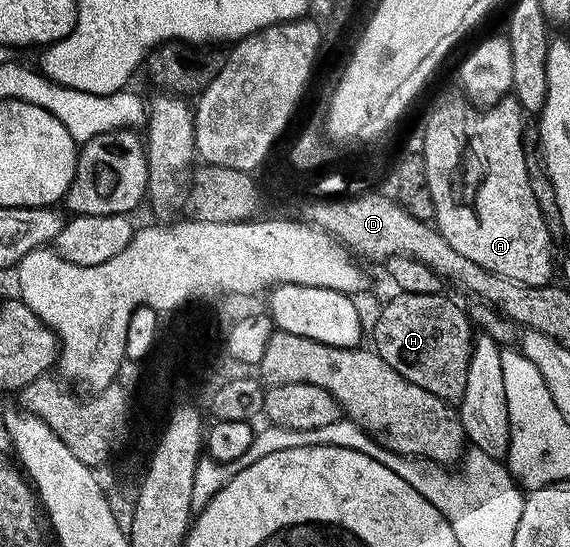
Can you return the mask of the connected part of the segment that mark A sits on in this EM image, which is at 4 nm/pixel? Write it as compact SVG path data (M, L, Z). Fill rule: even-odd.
M512 94L483 111L488 120L484 120L484 132L480 132L480 152L488 160L488 184L480 192L480 232L460 240L458 254L466 254L470 262L478 262L478 266L502 274L502 278L526 282L526 286L551 284L554 239L530 184L530 163L524 157L526 113Z

